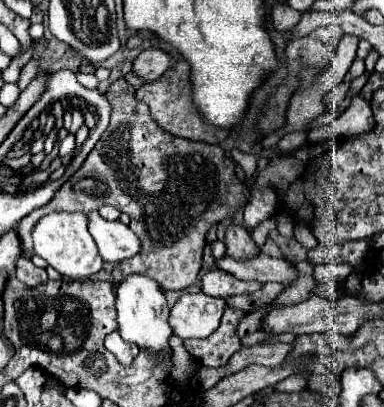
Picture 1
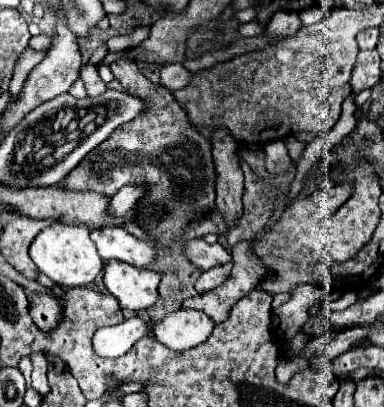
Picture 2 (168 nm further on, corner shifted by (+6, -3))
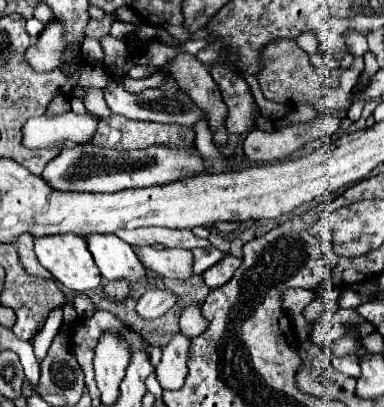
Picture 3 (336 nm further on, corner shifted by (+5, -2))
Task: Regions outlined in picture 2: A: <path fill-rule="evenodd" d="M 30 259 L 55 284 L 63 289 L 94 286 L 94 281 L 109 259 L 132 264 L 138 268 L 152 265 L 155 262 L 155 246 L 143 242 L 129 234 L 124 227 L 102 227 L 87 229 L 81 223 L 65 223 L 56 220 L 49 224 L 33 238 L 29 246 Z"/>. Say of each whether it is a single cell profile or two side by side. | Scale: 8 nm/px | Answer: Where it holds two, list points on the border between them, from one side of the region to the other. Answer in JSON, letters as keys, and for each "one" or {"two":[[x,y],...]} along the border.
{"A":{"two":[[91,230],[89,232],[91,242],[95,246],[98,255],[104,261]]}}

